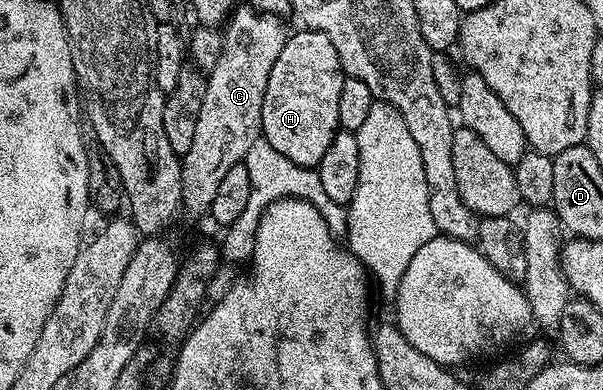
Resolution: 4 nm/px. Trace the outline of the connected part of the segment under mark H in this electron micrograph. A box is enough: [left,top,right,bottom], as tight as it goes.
[261,31,346,168]

